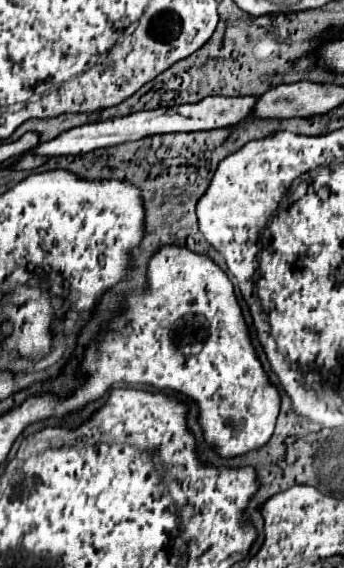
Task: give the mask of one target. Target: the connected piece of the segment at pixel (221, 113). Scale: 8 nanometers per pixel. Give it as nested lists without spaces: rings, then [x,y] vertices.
[[[207,97],[199,103],[193,105],[173,105],[173,107],[159,107],[153,111],[137,111],[127,117],[117,117],[113,121],[103,121],[103,123],[91,123],[91,125],[81,125],[75,129],[69,129],[55,137],[53,141],[47,141],[31,151],[37,155],[45,157],[57,157],[57,155],[81,155],[99,147],[111,147],[111,145],[121,145],[125,141],[137,141],[149,135],[159,135],[159,133],[177,133],[177,131],[211,131],[219,127],[229,127],[237,125],[251,113],[257,97]]]

